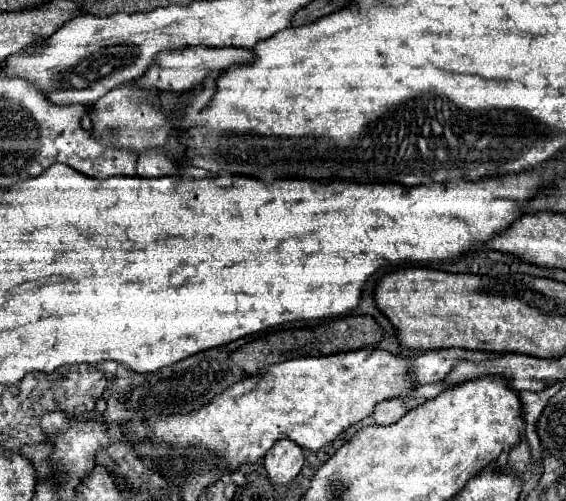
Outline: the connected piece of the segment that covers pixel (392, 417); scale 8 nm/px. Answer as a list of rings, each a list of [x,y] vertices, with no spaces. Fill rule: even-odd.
[[[398,398],[394,400],[386,400],[386,402],[380,402],[374,412],[372,412],[372,422],[374,424],[394,424],[396,420],[400,420],[404,414],[408,412],[406,404]]]

